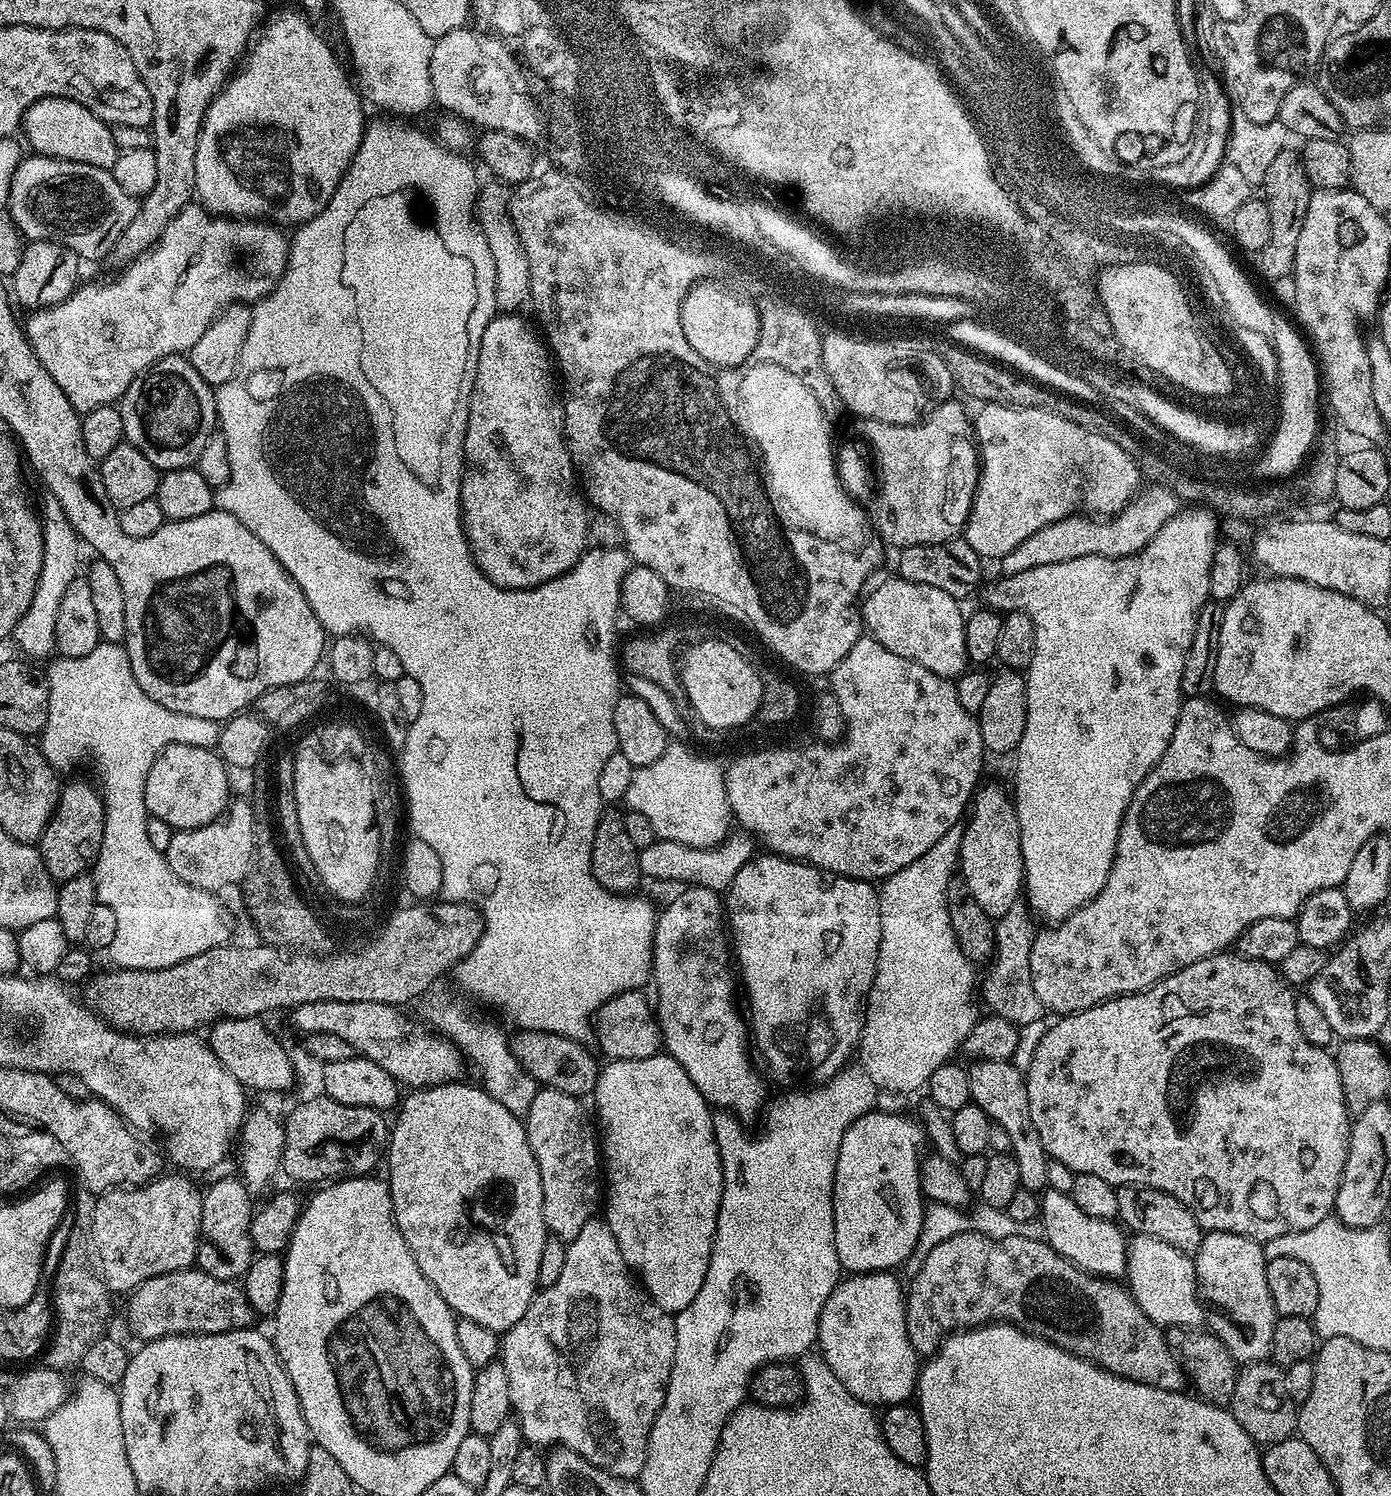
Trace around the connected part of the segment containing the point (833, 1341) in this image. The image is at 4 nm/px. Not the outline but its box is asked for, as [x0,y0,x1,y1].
[818,1272,918,1406]

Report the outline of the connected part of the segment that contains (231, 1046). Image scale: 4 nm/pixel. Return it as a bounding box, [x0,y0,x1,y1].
[206,1016,296,1092]

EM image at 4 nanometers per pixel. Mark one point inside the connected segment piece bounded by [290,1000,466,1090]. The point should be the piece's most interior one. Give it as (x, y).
(412, 1053)

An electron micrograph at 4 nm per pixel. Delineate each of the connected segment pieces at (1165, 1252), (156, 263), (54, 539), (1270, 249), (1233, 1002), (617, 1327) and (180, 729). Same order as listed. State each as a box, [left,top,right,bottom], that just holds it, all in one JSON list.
[[1126,1235,1206,1329],[23,202,290,414],[14,499,82,657],[1258,150,1314,281],[1026,950,1353,1242],[502,1218,676,1480],[38,642,229,970]]

